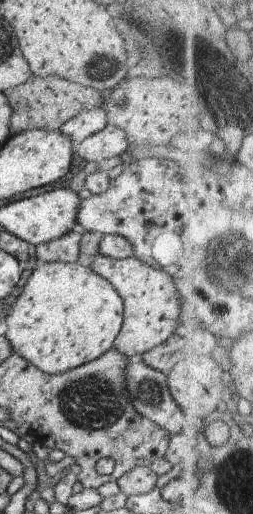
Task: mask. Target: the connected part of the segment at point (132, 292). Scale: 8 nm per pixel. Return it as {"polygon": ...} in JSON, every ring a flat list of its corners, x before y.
{"polygon":[[100,254,92,258,89,268,110,282,123,301,123,324,114,349,133,359,175,335,180,326,180,298,172,278,165,271,147,266,135,257,112,259]]}

